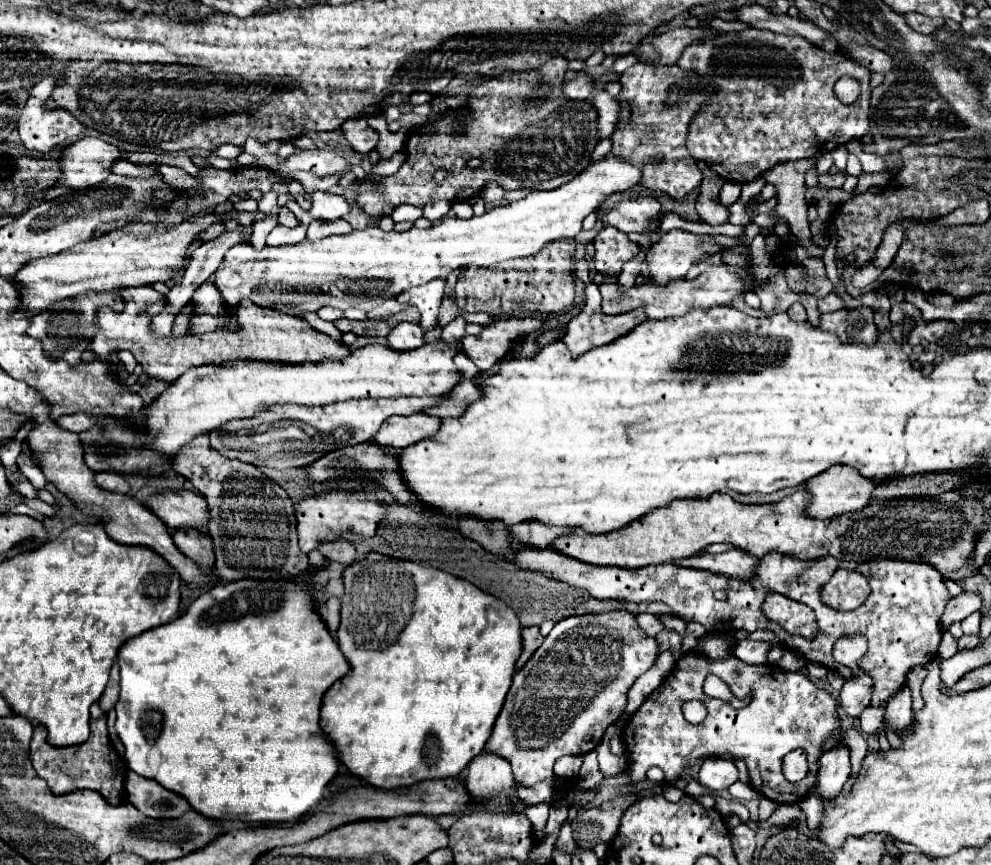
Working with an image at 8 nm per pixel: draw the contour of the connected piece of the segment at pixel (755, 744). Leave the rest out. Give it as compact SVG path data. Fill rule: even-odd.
M696 651L686 653L662 681L660 689L646 697L644 705L622 731L628 757L634 757L628 775L632 781L642 781L646 779L646 771L656 765L664 771L666 781L672 781L680 777L686 765L690 767L700 759L704 761L712 755L728 753L746 761L750 785L760 795L776 803L798 803L806 797L812 781L816 779L822 743L832 729L838 727L838 721L836 699L828 691L816 687L800 671L782 671L774 665L748 665L734 655L712 661ZM708 675L718 675L726 681L736 699L744 699L748 691L754 693L754 699L746 707L736 709L728 701L706 697L702 683ZM692 699L700 699L708 707L708 717L698 727L690 725L682 715L682 705ZM794 749L804 749L810 761L808 775L798 783L790 783L782 775L782 759Z

